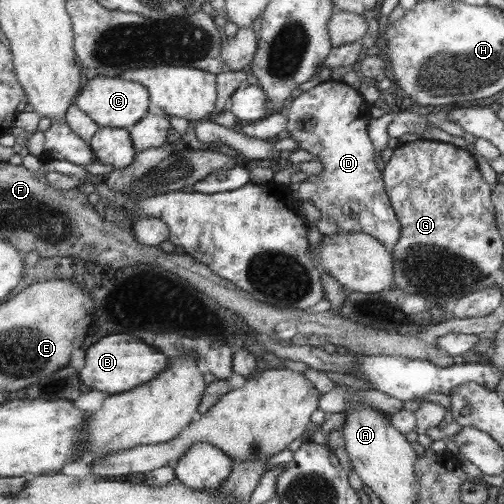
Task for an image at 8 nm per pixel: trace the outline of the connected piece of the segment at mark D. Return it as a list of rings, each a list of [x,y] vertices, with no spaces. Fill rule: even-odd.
[[[325,80],[308,92],[297,95],[285,111],[287,117],[285,130],[291,133],[292,140],[298,142],[297,149],[314,154],[315,160],[320,160],[325,169],[319,174],[308,176],[303,182],[290,185],[296,198],[310,200],[321,212],[321,216],[337,222],[342,233],[367,233],[391,248],[399,241],[403,228],[400,227],[399,218],[391,205],[390,195],[382,184],[382,174],[376,168],[376,149],[367,133],[370,120],[368,110],[370,104],[364,102],[364,98],[358,94],[358,89],[354,90],[340,81]]]

